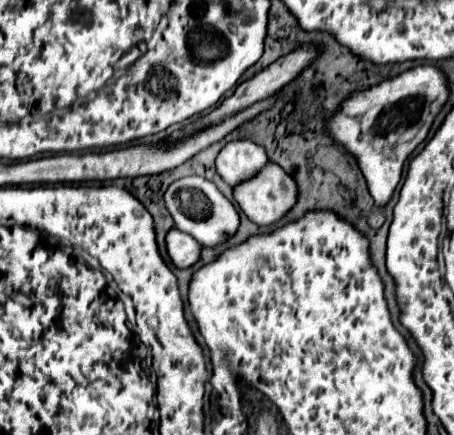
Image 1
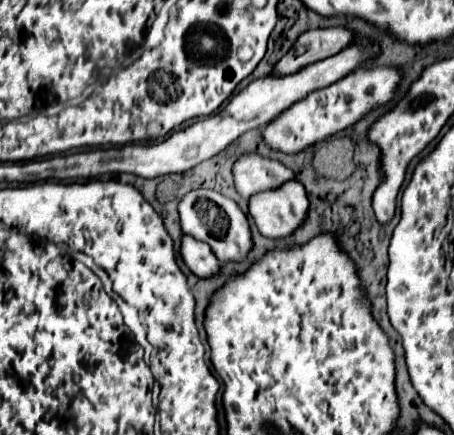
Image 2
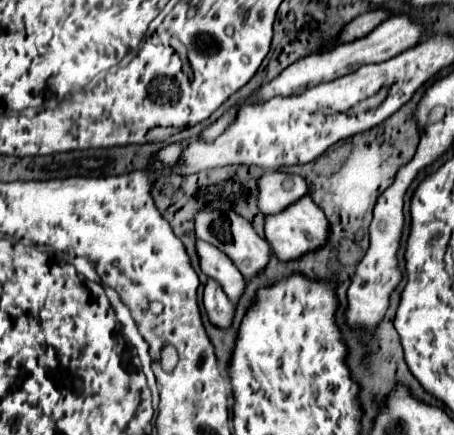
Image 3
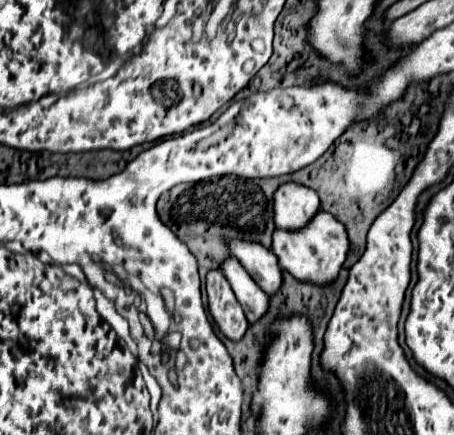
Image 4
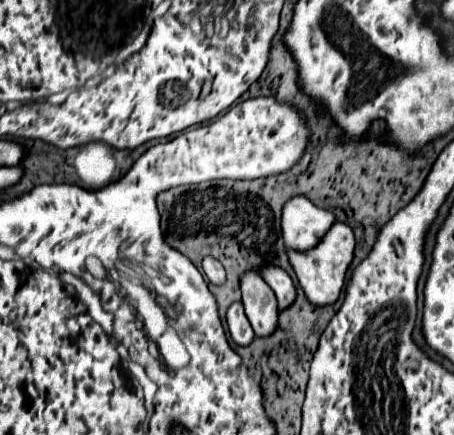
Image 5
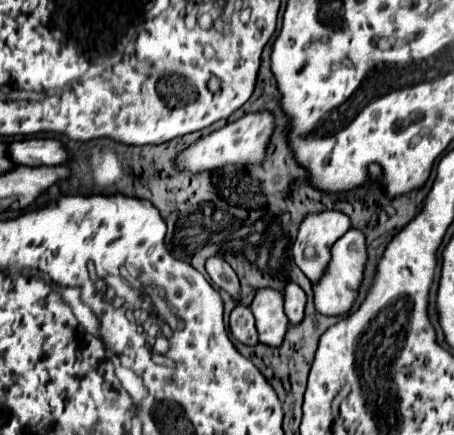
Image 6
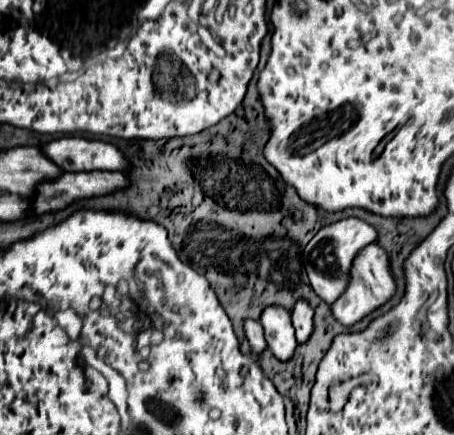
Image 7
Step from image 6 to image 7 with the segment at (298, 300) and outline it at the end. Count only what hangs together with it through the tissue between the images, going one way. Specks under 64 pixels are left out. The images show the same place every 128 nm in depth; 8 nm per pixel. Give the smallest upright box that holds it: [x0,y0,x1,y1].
[292,300,314,344]

